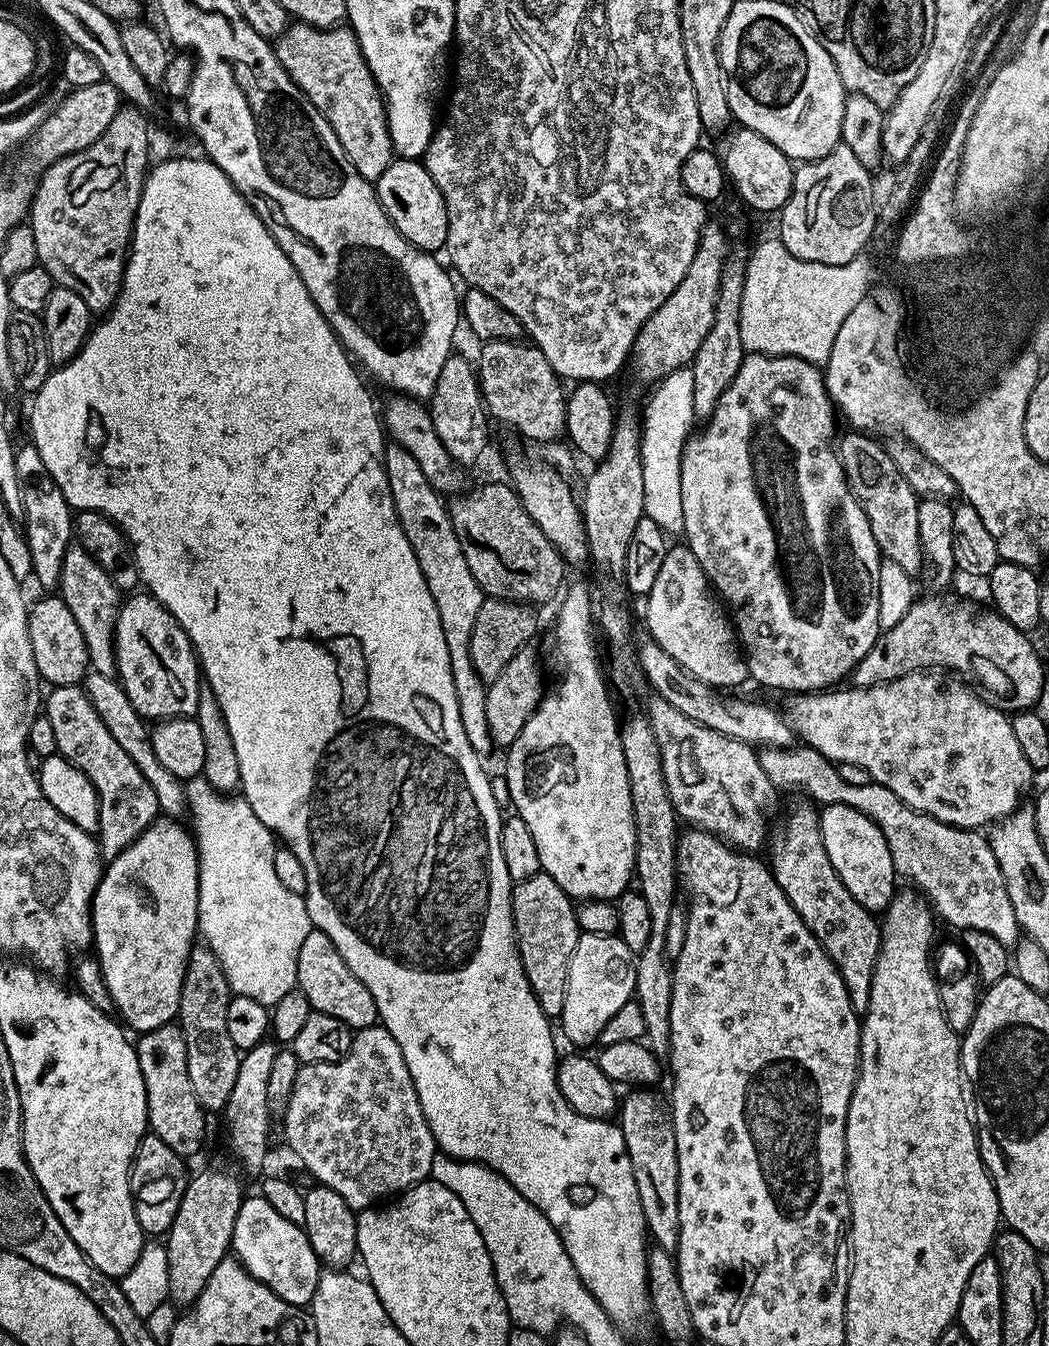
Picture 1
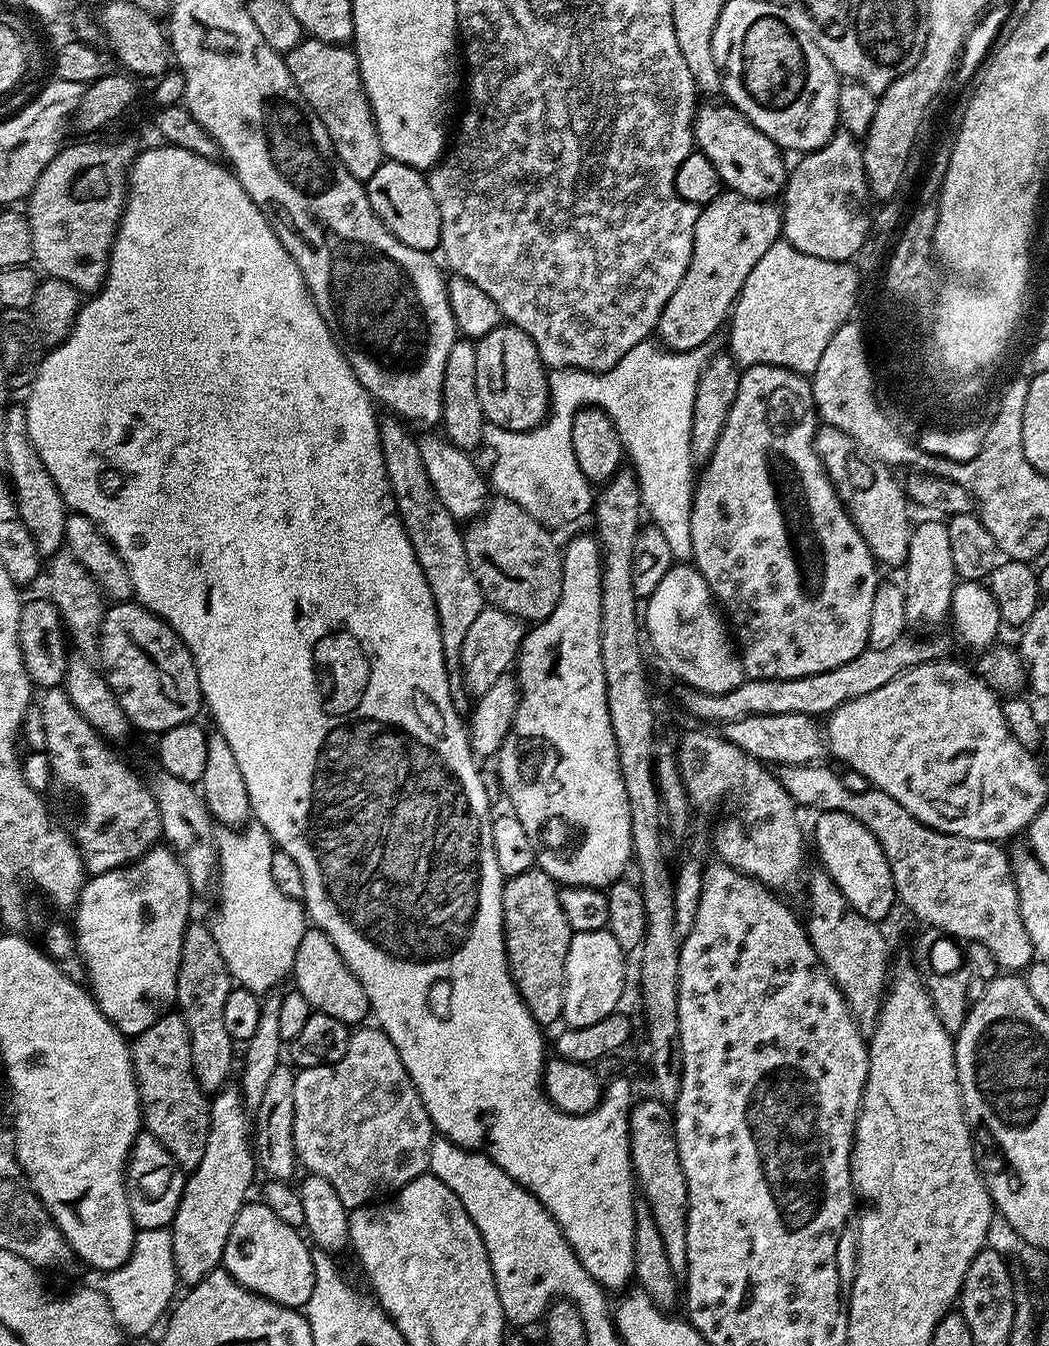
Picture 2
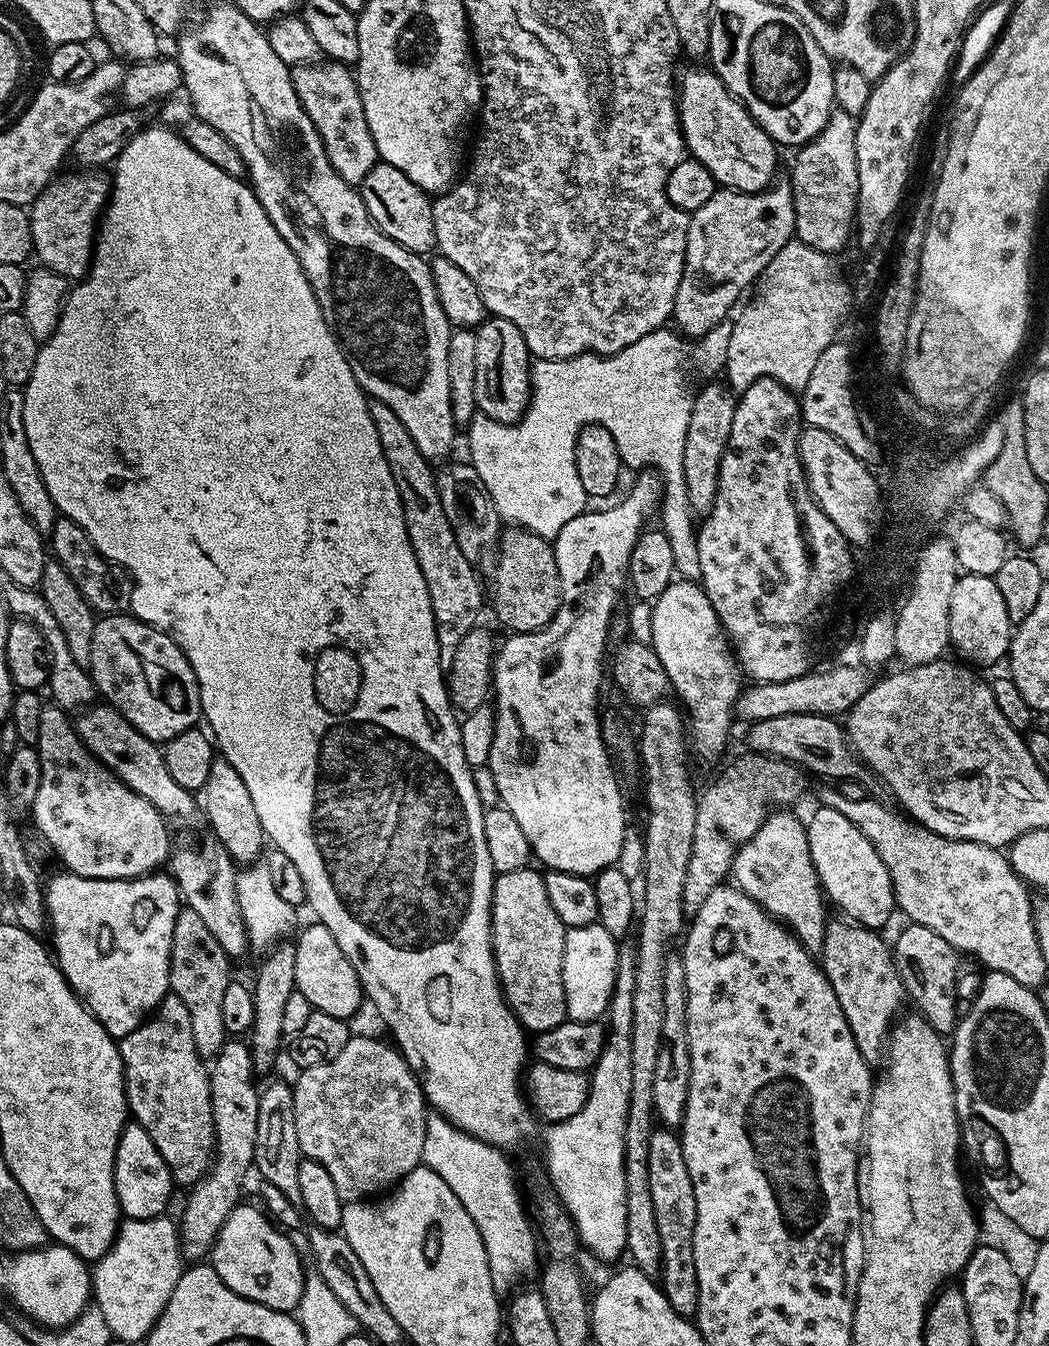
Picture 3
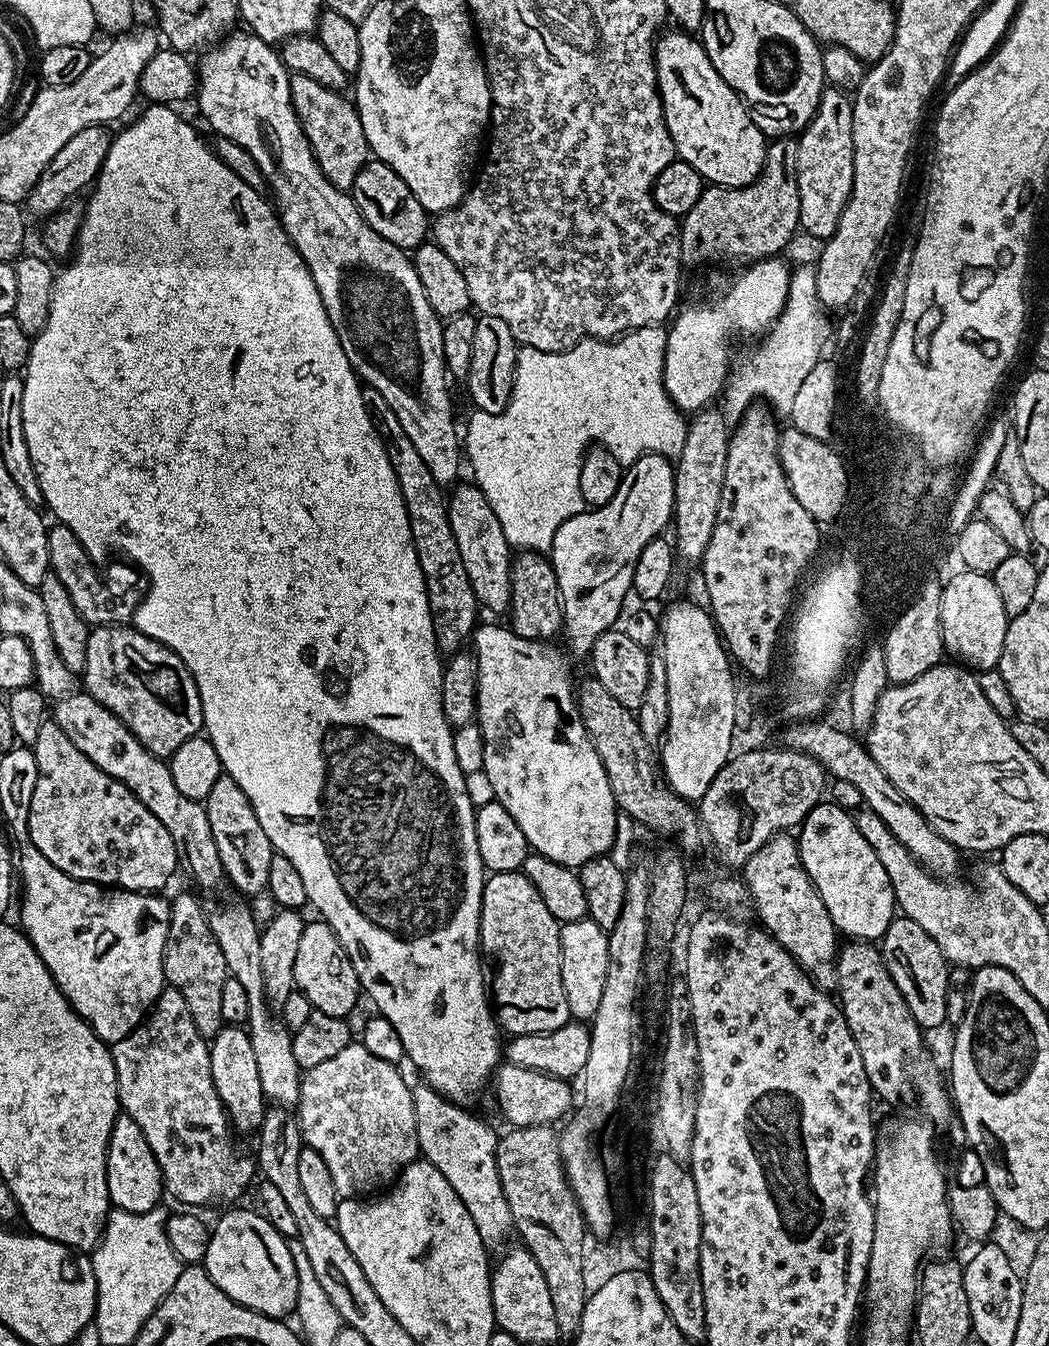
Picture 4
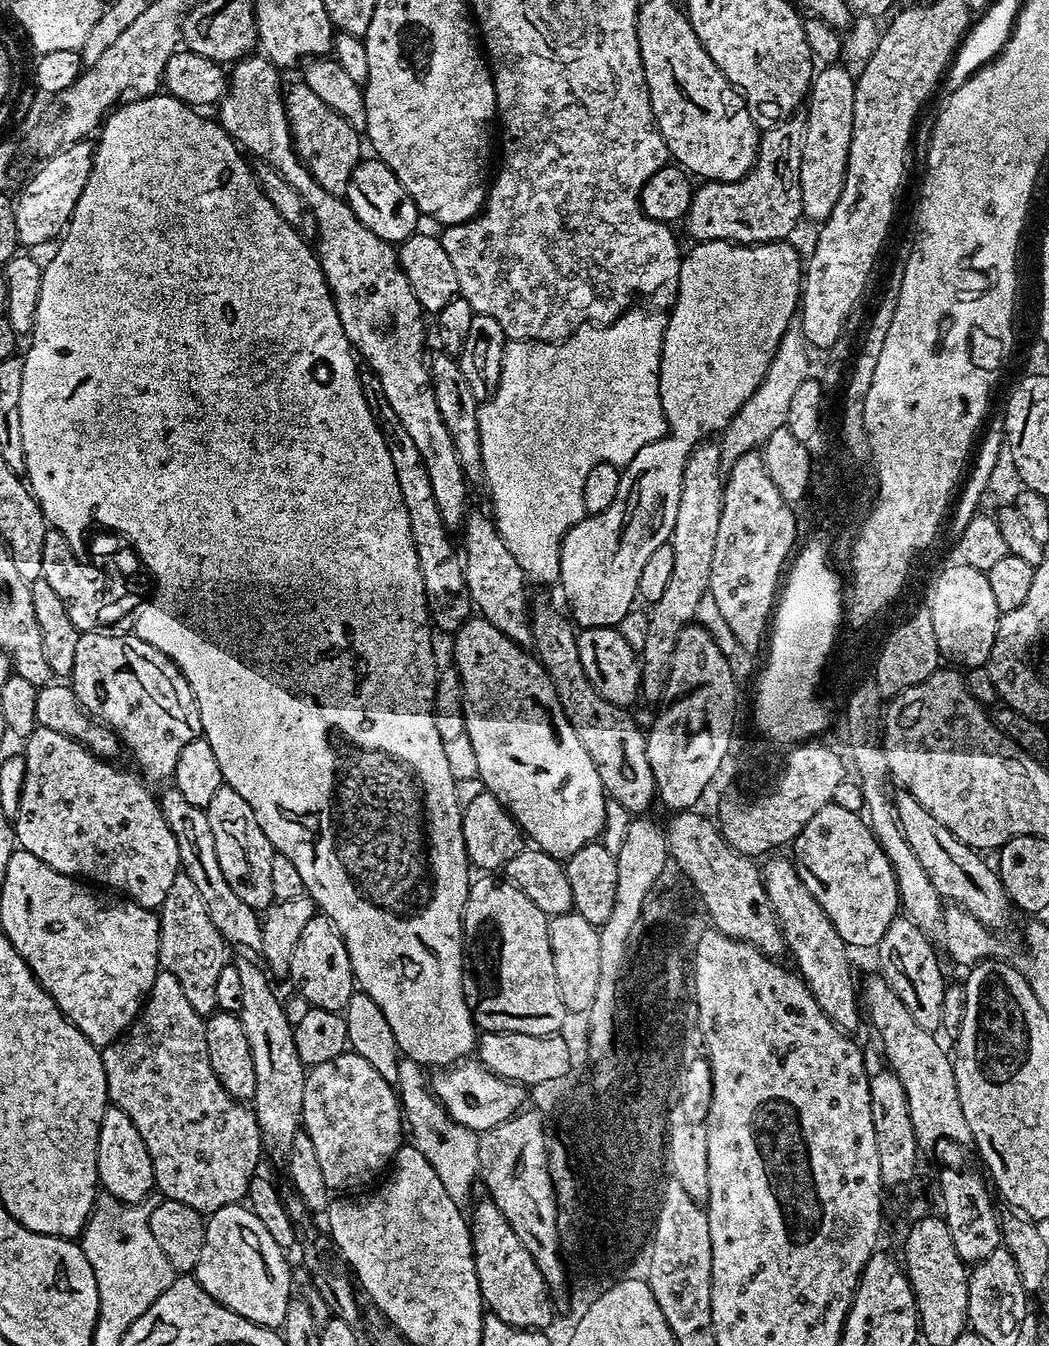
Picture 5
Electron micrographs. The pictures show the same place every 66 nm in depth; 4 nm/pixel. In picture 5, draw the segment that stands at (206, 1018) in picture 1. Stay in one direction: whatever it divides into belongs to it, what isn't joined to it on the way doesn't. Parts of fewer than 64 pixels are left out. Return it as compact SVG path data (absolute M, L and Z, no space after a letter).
M181 874L174 878L174 886L170 886L158 915L160 967L178 978L190 1006L194 1006L198 1015L207 1018L218 1009L218 978L230 962L230 945L218 926L214 926L214 922L210 920L206 901L188 876Z

